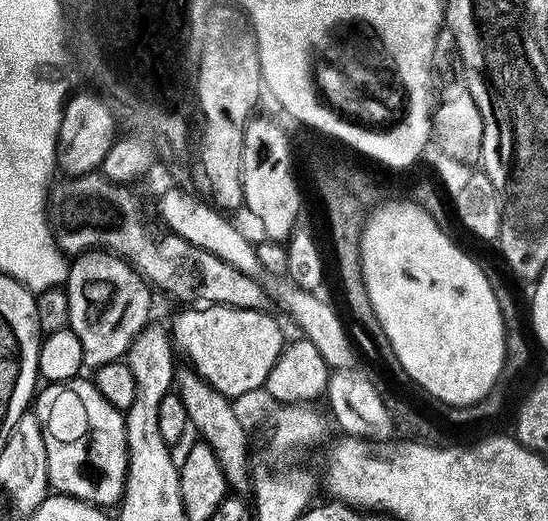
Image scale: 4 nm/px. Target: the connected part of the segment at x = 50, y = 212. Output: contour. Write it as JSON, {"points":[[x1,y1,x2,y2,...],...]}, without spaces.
{"points":[[101,173,71,175,59,180,58,184,55,182,49,188,46,197,46,222,50,224,50,231,54,235,54,242,57,243,59,251,67,256,80,255,84,251,108,251,129,263,151,288,159,287,162,291,174,291,178,299,194,299,190,301,205,301,210,305,239,307,249,311,271,310,272,296,265,286,261,287,258,284,259,280,255,276,240,273,232,265,215,259,212,253,184,241,179,235,166,233,163,239,157,239,146,228,146,219,138,208,138,199,129,191,131,189,129,186,113,183]]}

